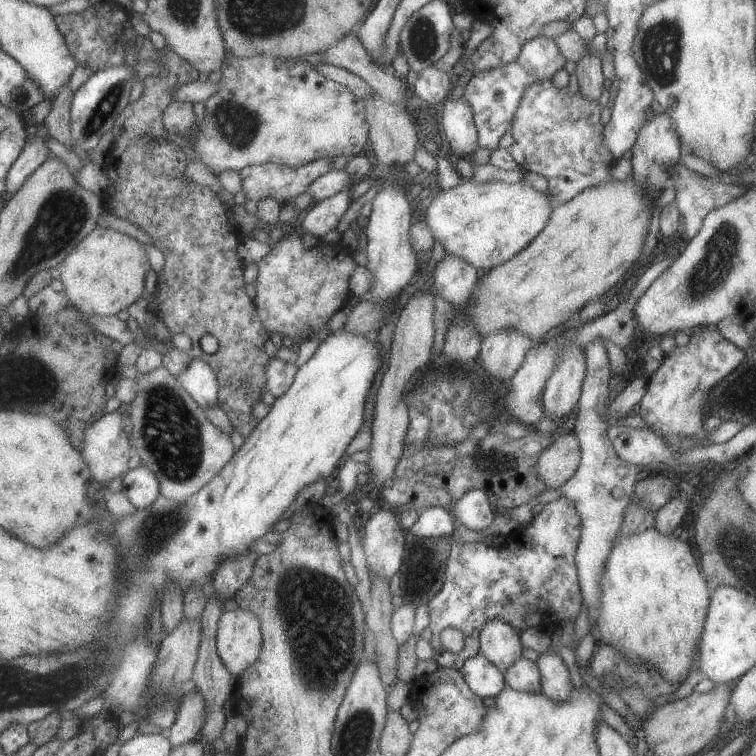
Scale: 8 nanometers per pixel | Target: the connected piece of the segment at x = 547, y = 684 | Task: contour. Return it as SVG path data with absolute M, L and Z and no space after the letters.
M543 652L535 660L540 676L541 692L555 702L565 702L571 694L571 678L558 653Z

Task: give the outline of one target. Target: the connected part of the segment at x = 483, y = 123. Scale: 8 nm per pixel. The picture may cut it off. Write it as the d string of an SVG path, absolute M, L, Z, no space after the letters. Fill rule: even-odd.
M539 36L525 42L515 56L515 60L505 62L501 66L481 70L473 75L465 84L463 96L467 96L469 108L474 112L474 126L478 138L478 146L493 151L497 148L499 139L511 127L513 114L519 106L519 100L525 92L525 86L537 80L549 80L554 72L564 68L566 59L557 50L553 38Z

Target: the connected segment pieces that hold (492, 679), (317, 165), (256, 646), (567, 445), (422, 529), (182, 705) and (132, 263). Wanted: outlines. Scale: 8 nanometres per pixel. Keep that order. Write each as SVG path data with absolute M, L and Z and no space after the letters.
M479 653L463 662L459 674L469 690L481 699L488 696L495 697L495 694L499 694L506 686L502 673Z
M319 158L319 160L309 162L299 168L263 162L257 165L245 166L238 172L240 174L241 191L245 195L246 200L255 200L257 202L261 198L273 198L273 200L277 200L279 204L284 206L293 201L295 196L305 193L307 186L317 176L326 174L331 169L333 160L335 159Z
M239 607L223 610L217 621L216 651L232 675L240 675L257 660L261 644L261 628L255 614Z
M563 434L537 456L537 478L545 484L546 489L558 489L573 476L579 460L580 449L576 436Z
M431 506L418 514L415 523L408 529L408 533L415 537L450 538L455 521L443 508Z
M191 686L191 688L183 693L174 715L175 720L166 732L168 741L172 748L177 745L182 745L184 742L189 742L190 740L198 738L206 721L206 704L200 690L196 689L195 686Z
M96 225L62 260L58 279L75 310L98 315L116 315L145 294L143 282L149 269L147 254L139 241L110 227Z

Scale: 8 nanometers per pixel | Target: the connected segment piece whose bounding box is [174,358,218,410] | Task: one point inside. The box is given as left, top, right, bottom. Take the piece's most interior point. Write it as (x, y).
(197, 378)

